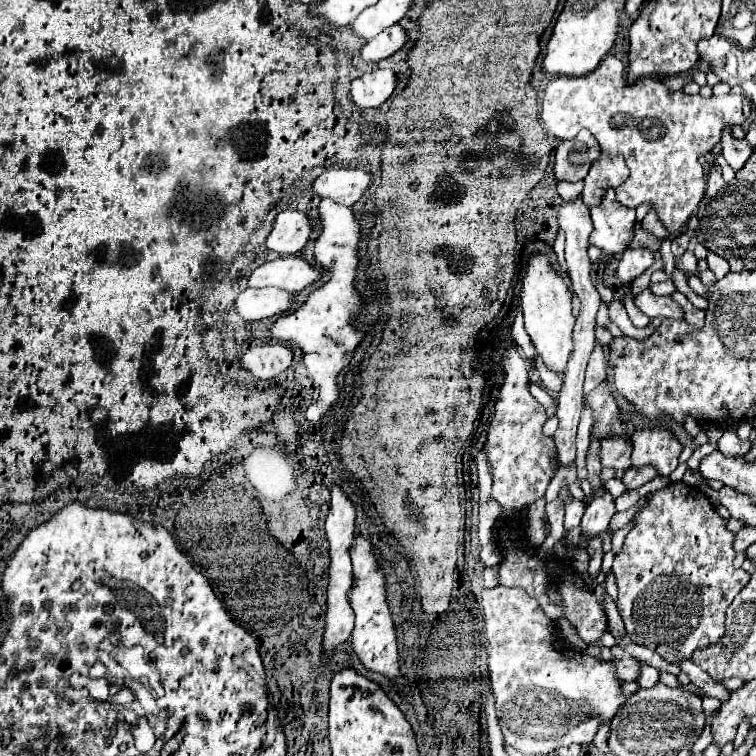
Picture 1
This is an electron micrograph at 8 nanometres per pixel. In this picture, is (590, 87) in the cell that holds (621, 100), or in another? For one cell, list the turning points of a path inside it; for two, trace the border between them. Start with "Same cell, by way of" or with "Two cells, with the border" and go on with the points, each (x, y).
Same cell, by way of (607, 89)

